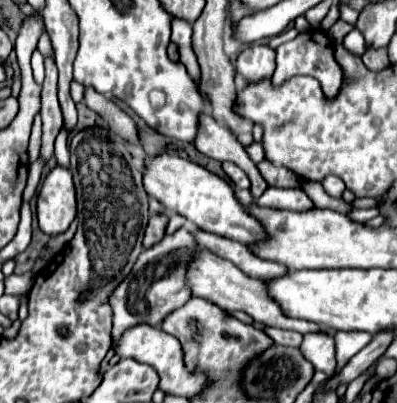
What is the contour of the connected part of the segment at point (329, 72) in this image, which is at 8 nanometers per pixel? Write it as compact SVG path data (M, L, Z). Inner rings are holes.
M308 30L298 34L294 40L282 44L276 48L276 70L274 70L274 84L280 84L282 80L288 80L288 76L312 76L322 84L322 92L326 94L326 98L334 98L340 92L340 70L338 64L334 62L334 44L328 38L328 34L324 34L324 30Z

